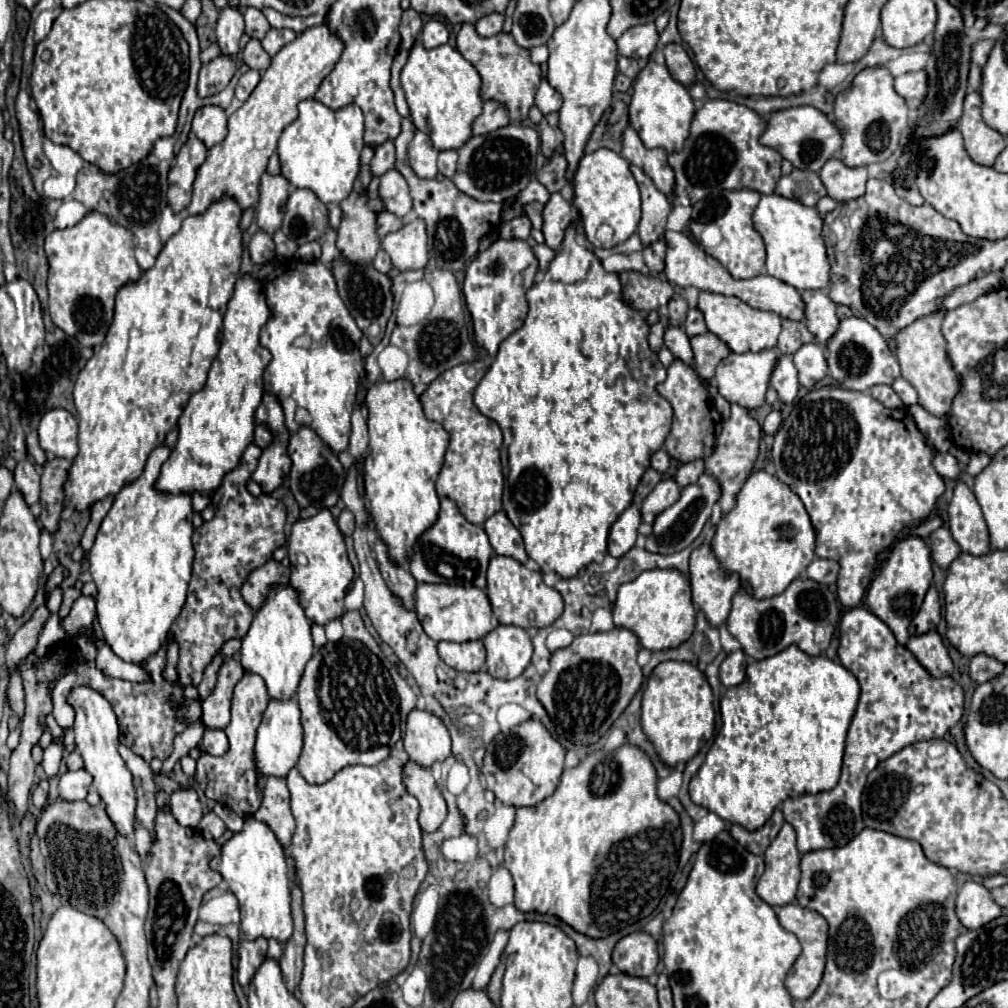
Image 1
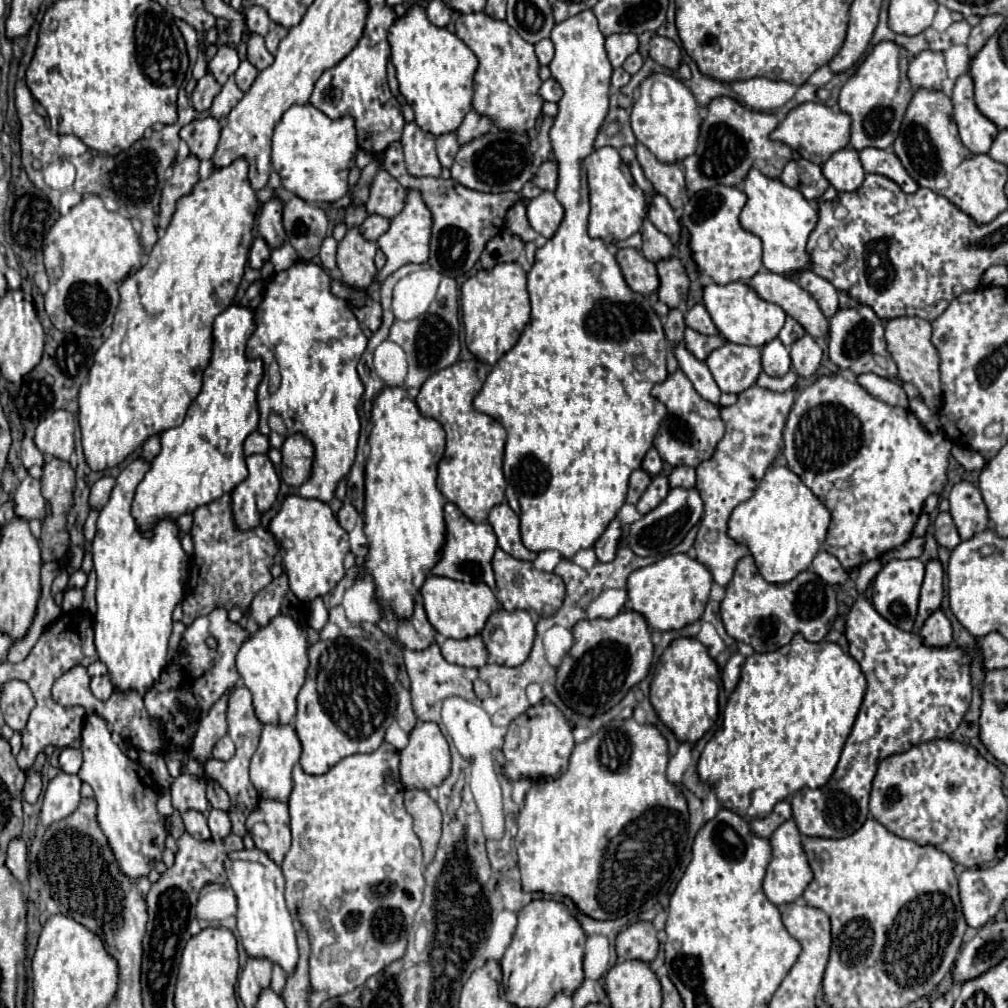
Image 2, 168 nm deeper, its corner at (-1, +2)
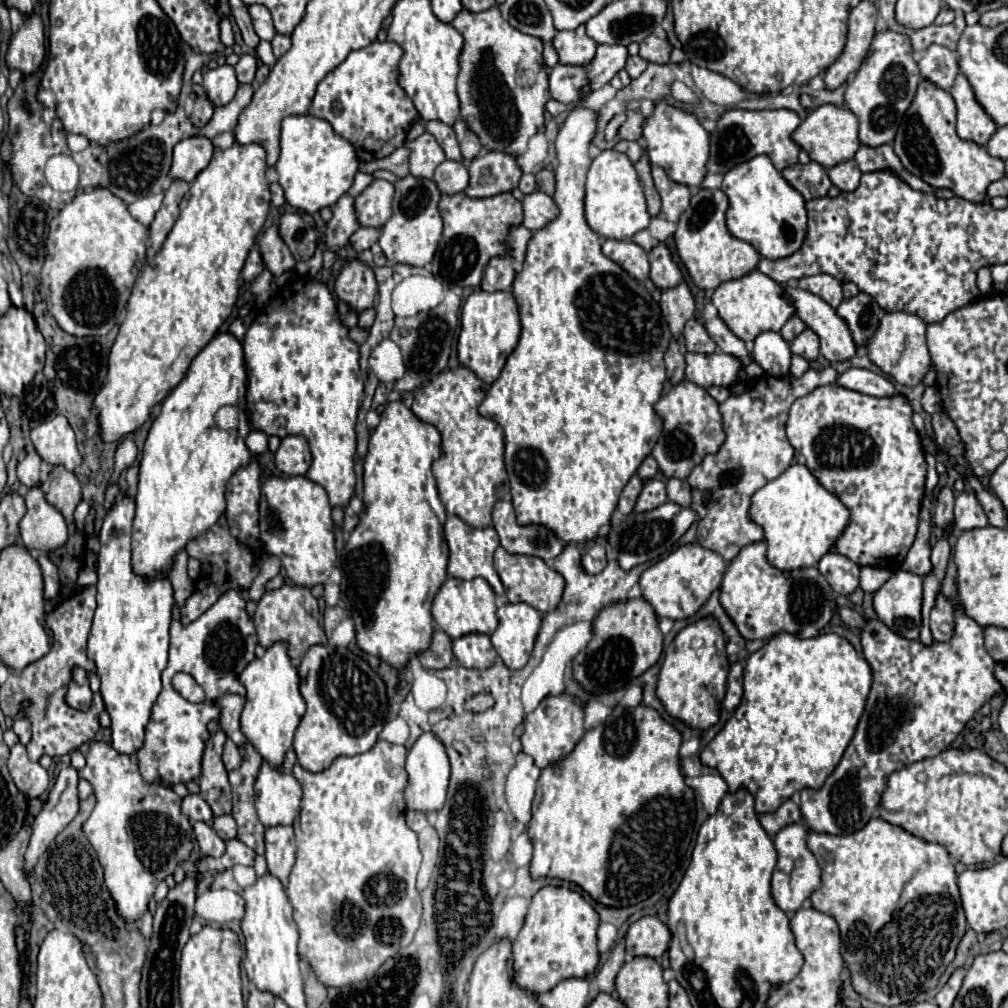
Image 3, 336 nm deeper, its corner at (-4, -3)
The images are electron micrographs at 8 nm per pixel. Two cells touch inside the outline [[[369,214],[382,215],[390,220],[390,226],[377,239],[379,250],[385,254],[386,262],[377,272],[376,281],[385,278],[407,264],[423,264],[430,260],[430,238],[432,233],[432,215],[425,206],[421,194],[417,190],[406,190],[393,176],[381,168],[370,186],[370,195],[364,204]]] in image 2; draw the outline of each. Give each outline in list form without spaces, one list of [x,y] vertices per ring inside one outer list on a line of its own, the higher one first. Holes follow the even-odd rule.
[[[381,168],[370,186],[370,195],[365,202],[369,214],[382,215],[391,220],[405,207],[407,190],[393,176]]]
[[[407,190],[405,207],[390,220],[390,226],[377,239],[379,250],[385,254],[386,262],[377,272],[376,281],[385,281],[385,278],[407,264],[423,264],[430,260],[430,238],[432,233],[432,215],[425,206],[421,194],[417,190]]]

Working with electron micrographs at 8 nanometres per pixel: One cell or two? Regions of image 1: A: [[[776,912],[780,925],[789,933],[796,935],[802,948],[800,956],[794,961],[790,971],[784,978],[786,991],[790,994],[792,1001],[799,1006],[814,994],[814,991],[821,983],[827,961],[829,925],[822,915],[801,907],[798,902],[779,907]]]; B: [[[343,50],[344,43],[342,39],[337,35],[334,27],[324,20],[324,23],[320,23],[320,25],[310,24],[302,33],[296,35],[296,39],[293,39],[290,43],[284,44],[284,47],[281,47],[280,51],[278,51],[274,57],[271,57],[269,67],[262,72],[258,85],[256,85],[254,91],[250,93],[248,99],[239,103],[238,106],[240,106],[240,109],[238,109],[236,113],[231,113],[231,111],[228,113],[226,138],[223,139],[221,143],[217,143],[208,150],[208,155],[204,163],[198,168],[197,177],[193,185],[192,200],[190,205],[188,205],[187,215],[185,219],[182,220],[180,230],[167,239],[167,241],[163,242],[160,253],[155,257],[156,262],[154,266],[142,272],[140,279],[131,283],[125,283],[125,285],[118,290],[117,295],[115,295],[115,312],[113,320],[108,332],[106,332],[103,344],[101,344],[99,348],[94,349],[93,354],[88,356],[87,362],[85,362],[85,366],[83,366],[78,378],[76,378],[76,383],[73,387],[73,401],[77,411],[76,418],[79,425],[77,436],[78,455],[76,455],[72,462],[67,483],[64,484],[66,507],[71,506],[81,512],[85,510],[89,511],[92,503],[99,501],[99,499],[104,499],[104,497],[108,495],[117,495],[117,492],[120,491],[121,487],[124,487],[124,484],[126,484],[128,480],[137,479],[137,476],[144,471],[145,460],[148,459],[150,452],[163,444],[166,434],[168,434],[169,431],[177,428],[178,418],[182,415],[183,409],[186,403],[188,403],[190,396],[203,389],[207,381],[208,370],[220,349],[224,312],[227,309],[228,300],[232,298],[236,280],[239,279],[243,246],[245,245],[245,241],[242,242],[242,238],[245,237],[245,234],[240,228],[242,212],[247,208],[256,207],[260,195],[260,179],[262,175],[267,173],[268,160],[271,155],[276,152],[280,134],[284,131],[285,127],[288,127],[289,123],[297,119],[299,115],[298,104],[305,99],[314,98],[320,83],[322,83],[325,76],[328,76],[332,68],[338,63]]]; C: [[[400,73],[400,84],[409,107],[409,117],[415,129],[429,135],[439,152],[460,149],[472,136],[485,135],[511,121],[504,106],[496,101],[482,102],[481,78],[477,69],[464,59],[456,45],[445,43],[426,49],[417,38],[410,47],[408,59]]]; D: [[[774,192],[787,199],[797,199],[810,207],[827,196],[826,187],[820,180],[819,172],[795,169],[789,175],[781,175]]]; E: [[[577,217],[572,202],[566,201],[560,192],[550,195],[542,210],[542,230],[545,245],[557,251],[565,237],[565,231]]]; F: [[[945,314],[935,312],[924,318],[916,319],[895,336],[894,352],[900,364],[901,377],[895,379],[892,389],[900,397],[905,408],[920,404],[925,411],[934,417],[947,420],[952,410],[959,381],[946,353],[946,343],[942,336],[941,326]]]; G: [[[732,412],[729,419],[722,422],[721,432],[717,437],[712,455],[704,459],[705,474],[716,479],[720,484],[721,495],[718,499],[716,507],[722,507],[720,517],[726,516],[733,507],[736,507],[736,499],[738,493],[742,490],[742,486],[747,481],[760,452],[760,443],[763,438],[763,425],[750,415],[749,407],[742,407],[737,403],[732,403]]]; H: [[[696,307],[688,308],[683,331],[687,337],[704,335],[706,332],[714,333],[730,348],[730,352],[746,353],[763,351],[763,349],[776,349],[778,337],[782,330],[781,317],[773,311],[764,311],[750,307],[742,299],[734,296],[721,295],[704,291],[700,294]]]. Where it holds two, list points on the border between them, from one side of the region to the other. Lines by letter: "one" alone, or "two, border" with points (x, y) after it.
A: one
B: two, border (243, 209), (230, 195), (223, 194), (203, 211), (187, 214)
C: two, border (483, 102), (481, 110), (471, 122), (471, 133), (473, 135)
D: one
E: one
F: two, border (901, 375), (913, 386), (918, 403)
G: one
H: two, border (697, 306), (703, 314), (708, 331)

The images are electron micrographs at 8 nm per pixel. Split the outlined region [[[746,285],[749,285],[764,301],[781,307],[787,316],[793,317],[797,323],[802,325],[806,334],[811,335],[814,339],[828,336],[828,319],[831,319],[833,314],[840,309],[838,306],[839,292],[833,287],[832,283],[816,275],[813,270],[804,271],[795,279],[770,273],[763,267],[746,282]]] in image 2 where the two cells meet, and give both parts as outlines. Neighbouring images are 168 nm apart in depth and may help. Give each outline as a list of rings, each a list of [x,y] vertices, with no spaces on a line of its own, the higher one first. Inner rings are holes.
[[[759,270],[746,282],[761,299],[781,307],[785,314],[802,325],[806,334],[814,339],[827,337],[829,321],[817,306],[817,301],[798,285],[797,279]]]
[[[813,270],[804,271],[796,277],[798,285],[810,293],[811,297],[817,301],[817,306],[823,312],[826,319],[831,319],[833,314],[839,310],[839,292],[833,287],[832,283],[816,275]]]

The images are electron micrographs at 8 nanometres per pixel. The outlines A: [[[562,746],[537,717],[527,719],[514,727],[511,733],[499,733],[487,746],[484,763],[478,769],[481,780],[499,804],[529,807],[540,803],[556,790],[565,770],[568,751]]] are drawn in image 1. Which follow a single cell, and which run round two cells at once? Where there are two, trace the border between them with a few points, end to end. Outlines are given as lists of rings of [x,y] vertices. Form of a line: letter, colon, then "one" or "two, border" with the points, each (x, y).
A: one

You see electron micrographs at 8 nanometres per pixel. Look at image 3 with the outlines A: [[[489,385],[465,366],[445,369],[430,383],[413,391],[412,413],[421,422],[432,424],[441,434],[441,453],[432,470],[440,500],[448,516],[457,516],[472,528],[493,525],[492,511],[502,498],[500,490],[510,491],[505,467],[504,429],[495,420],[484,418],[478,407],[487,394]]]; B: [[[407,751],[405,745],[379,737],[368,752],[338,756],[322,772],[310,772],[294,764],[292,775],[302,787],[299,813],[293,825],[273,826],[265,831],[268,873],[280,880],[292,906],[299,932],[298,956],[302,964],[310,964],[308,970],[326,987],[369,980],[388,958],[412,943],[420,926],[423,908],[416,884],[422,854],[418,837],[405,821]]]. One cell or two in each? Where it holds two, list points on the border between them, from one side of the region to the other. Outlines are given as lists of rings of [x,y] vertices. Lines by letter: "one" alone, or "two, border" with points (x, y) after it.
A: one
B: two, border (293, 825), (296, 849), (286, 889)

